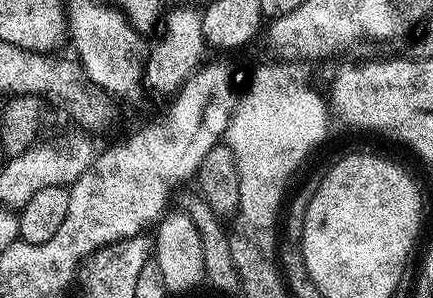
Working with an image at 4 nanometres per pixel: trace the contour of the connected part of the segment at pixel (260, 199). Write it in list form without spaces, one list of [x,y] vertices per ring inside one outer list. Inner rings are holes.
[[[293,62],[261,64],[253,72],[245,93],[240,93],[234,103],[233,115],[229,118],[229,129],[225,131],[224,143],[235,154],[235,166],[239,170],[239,216],[253,228],[269,228],[283,212],[285,183],[293,176],[293,171],[309,156],[312,148],[317,148],[329,132],[331,112],[326,101],[313,88],[304,84],[305,76]]]

